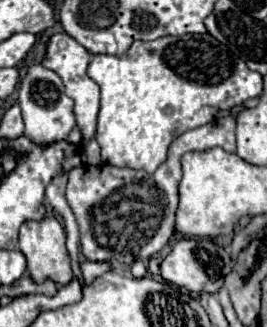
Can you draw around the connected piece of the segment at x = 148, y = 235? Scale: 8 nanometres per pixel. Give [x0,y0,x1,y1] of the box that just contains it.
[66,116,236,266]

